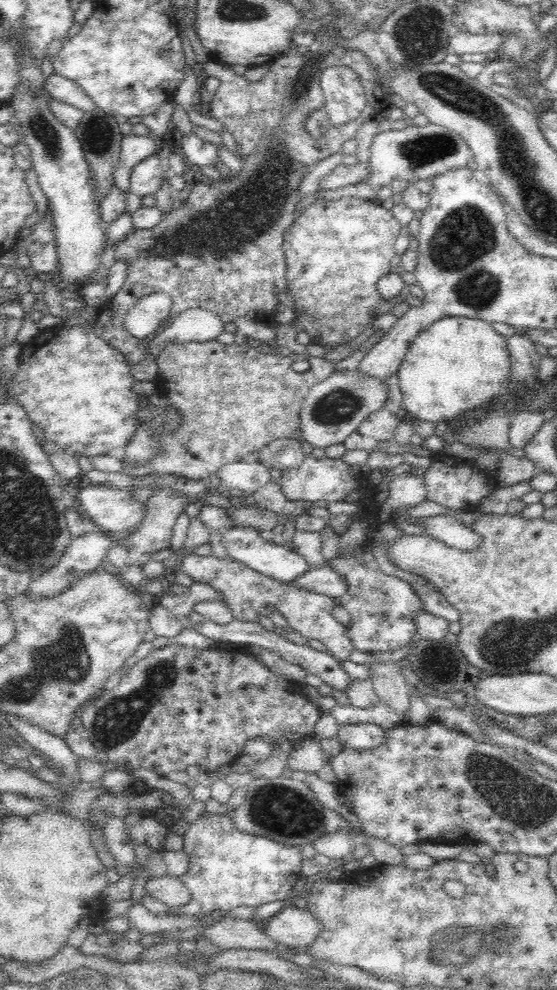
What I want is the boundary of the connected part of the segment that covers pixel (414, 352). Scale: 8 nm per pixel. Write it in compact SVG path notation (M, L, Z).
M460 316L437 320L412 341L396 374L404 393L403 411L411 418L446 424L460 415L483 409L490 402L494 404L496 398L500 400L504 394L510 393L512 357L509 354L507 338L485 320Z

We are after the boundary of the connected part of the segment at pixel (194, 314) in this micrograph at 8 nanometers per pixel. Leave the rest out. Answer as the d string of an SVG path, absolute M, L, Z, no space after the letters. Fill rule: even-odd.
M192 308L181 312L170 320L170 325L162 332L158 332L152 339L149 352L158 352L168 342L208 342L214 341L224 330L224 322L219 314L207 308Z

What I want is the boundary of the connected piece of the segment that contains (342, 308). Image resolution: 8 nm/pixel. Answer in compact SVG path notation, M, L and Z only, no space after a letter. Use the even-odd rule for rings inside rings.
M341 197L337 201L314 201L304 212L297 218L294 225L286 232L283 240L283 253L286 261L286 288L287 294L290 294L293 298L293 311L294 319L290 323L296 332L306 332L310 337L311 342L322 346L325 350L330 350L340 346L340 344L346 344L354 340L356 336L362 333L363 330L372 326L377 319L378 308L382 306L386 300L378 292L377 284L381 281L382 277L385 277L390 273L390 263L394 258L395 250L394 243L398 239L401 233L402 226L393 218L391 212L382 207L382 204L373 202L370 200L360 199L358 197Z

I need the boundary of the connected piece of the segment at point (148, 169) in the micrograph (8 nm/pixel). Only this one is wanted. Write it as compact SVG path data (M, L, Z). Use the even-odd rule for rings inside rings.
M159 151L134 168L130 179L132 194L140 198L154 196L160 190L162 182L168 180L162 166L162 155Z

